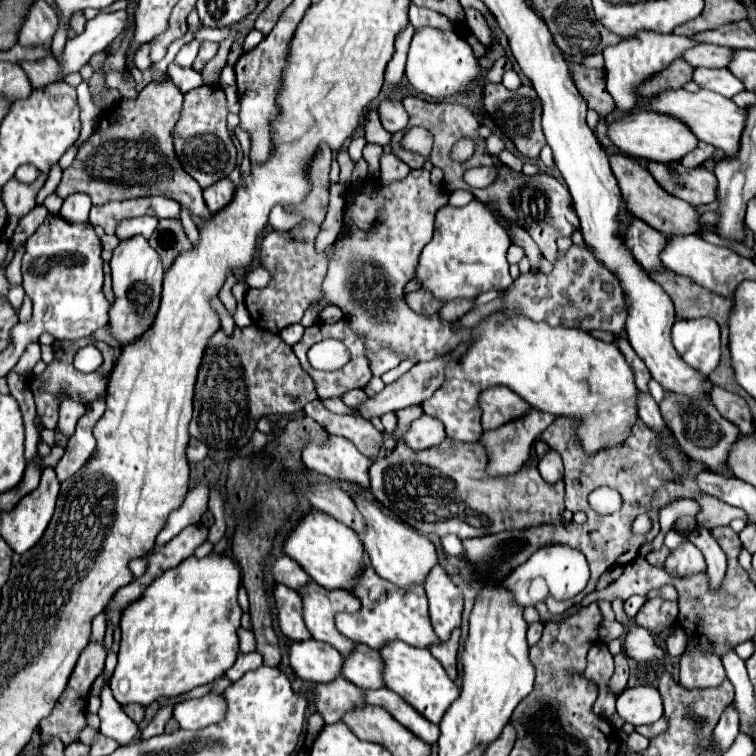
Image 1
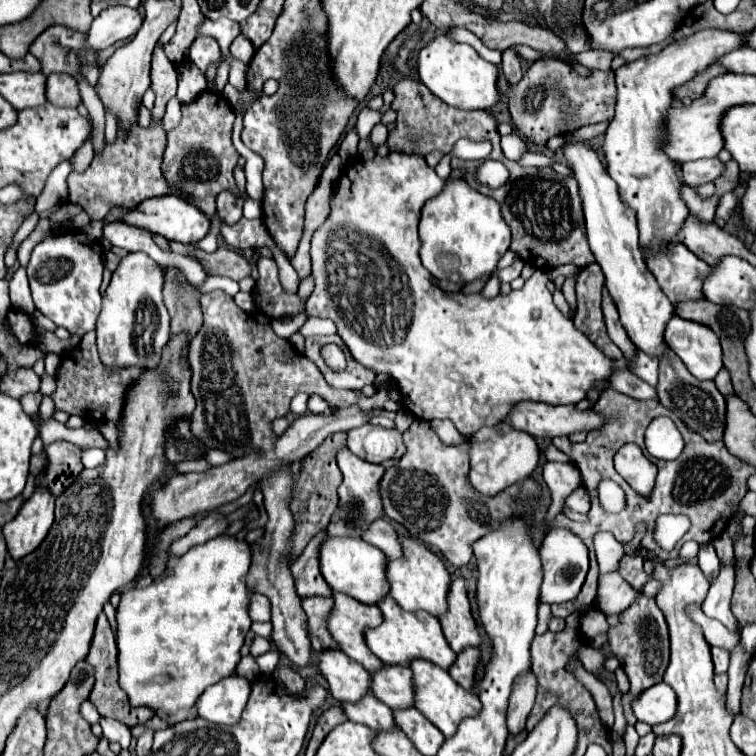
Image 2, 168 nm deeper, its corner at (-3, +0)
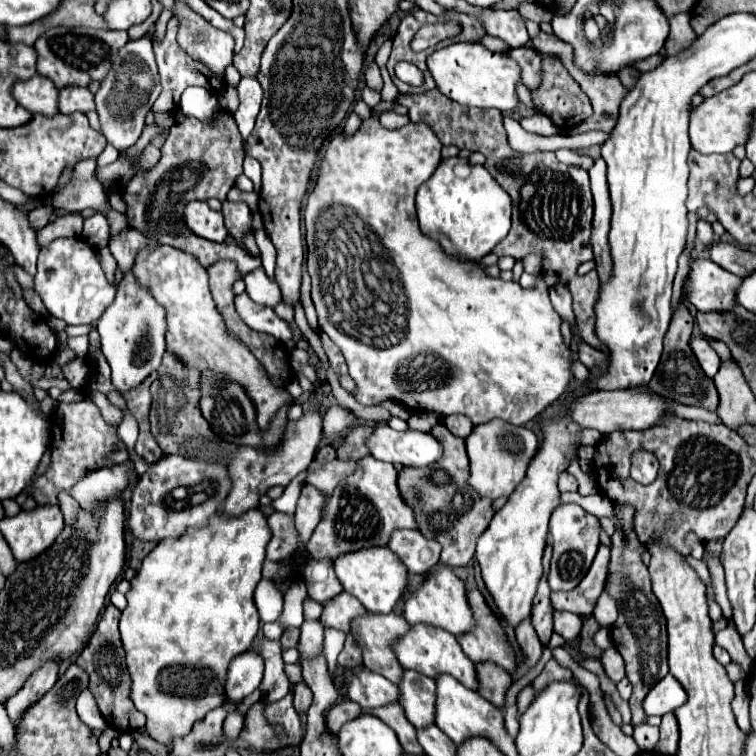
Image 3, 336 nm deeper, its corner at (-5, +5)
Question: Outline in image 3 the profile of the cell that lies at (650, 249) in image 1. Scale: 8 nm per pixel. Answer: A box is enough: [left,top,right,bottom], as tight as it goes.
[686,259,740,311]

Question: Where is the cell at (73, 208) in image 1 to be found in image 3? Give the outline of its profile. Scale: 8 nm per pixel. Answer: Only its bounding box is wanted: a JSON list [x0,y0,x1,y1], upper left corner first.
[82,213,108,247]

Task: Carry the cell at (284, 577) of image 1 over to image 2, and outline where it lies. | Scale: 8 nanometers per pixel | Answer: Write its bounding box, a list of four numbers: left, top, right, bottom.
[292,530,332,596]

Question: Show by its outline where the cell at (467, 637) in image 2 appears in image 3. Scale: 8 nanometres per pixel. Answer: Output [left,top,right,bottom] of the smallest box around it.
[456,589,514,671]

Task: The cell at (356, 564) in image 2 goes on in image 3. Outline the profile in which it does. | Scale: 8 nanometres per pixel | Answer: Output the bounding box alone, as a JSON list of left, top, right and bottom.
[332,547,408,611]

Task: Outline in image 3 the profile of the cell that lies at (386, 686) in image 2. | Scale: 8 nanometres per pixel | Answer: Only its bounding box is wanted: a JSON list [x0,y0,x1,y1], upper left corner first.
[398,669,436,729]

